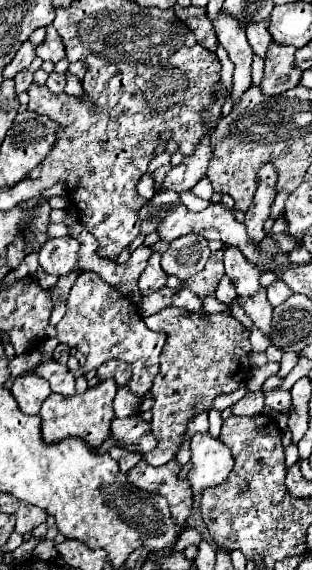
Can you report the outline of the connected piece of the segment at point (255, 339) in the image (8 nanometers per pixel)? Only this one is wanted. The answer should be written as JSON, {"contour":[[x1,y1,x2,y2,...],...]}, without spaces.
{"contour":[[258,328,252,330,250,334,250,344,253,352,264,352,270,346,271,341,268,340,268,336,264,336]]}

